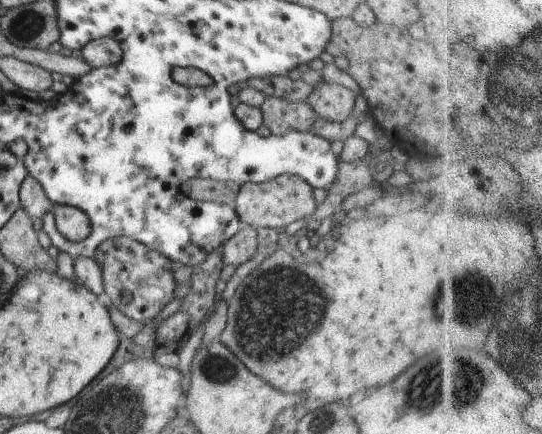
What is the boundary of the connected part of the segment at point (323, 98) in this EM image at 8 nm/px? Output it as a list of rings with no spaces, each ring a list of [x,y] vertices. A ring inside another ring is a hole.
[[[322,82],[314,87],[306,102],[318,117],[340,123],[352,115],[355,95],[343,85]]]

